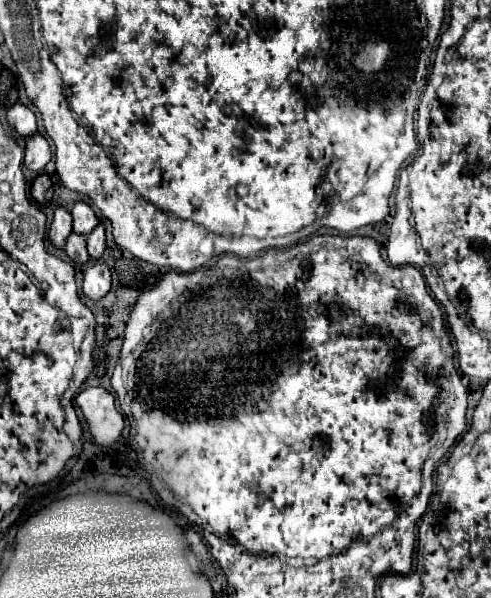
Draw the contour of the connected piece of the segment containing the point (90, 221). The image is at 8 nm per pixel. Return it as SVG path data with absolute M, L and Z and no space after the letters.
M77 201L71 209L71 215L73 215L73 231L81 233L81 235L91 233L95 229L95 225L99 223L95 211L85 201Z

